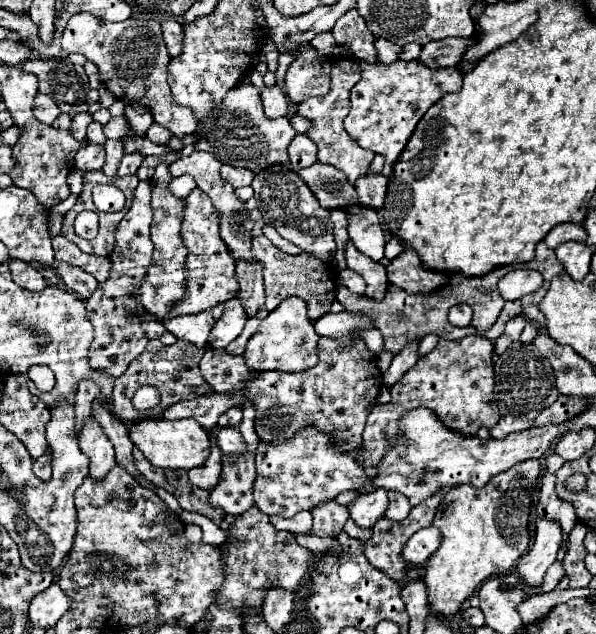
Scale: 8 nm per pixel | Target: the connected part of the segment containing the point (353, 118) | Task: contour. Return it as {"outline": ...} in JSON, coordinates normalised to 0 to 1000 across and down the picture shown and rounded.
{"outline":[[[599,93],[599,99],[606,109],[606,125],[589,140],[589,175],[579,185],[579,203],[606,232],[646,244],[646,260],[639,273],[646,279],[656,279],[659,260],[666,257],[673,235],[680,235],[686,216],[693,213],[703,188],[747,147],[773,140],[777,115],[767,106],[720,109],[703,93],[666,93],[653,103],[619,99],[606,93]]]}

